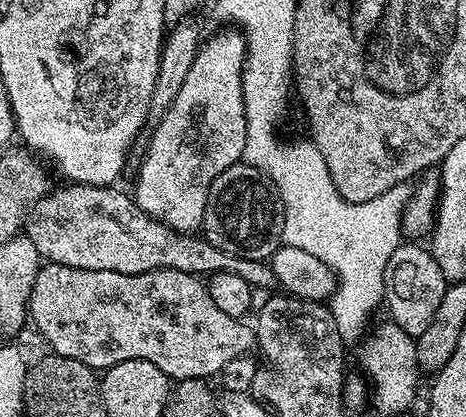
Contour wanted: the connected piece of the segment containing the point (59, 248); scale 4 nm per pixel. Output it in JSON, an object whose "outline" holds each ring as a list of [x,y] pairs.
{"outline":[[[71,183],[63,188],[67,189],[59,189],[56,193],[55,190],[48,192],[47,196],[42,197],[40,201],[36,201],[33,206],[33,216],[25,225],[26,237],[33,239],[33,247],[37,247],[39,256],[44,262],[53,265],[73,267],[74,269],[84,269],[85,271],[117,271],[125,275],[137,275],[138,273],[153,271],[154,269],[176,269],[177,271],[185,271],[186,273],[193,273],[196,275],[210,275],[212,273],[220,273],[221,271],[229,271],[233,275],[238,275],[240,279],[245,279],[245,283],[249,283],[252,290],[259,291],[259,289],[271,289],[267,291],[275,291],[279,289],[277,275],[273,275],[271,266],[267,261],[254,261],[253,259],[245,259],[241,255],[229,255],[225,251],[221,251],[221,247],[213,247],[213,243],[209,243],[207,238],[202,235],[178,233],[176,229],[168,229],[167,226],[162,225],[156,217],[151,217],[145,211],[141,211],[141,207],[136,203],[134,196],[132,196],[130,192],[122,193],[119,187],[112,187],[109,185],[76,185]]]}

